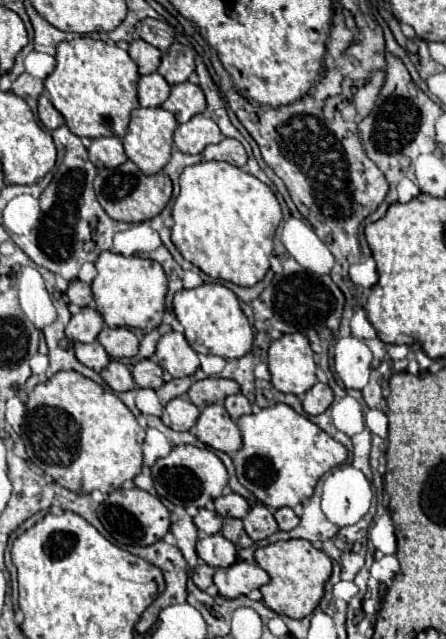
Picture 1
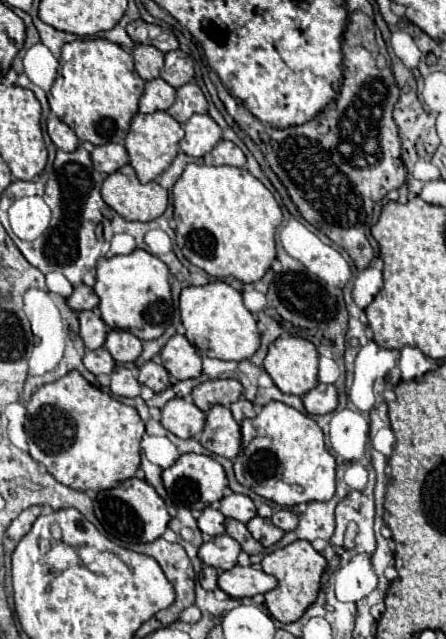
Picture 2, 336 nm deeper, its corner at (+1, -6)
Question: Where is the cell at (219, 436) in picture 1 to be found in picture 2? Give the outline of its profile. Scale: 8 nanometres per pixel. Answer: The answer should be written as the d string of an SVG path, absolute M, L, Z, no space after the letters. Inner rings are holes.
M214 405L206 415L206 425L200 439L210 453L234 459L240 453L240 425L224 405Z

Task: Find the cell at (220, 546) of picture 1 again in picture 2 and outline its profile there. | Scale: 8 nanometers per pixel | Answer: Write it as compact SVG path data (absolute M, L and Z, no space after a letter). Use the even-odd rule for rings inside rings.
M222 533L222 535L214 537L212 541L202 543L202 547L198 551L198 557L210 567L226 571L226 569L232 569L236 565L236 559L238 559L240 551L242 551L240 543L234 541L230 535Z

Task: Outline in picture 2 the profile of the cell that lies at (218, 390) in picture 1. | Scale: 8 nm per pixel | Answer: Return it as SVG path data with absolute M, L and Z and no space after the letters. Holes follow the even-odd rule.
M212 379L200 383L192 391L192 401L204 413L214 405L230 405L242 395L242 385L236 379Z

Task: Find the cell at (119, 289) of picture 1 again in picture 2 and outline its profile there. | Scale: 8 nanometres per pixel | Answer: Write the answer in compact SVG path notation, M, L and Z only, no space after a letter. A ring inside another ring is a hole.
M134 249L130 255L114 255L100 261L94 291L100 297L98 307L104 323L112 329L130 331L140 339L158 339L174 313L168 267L144 249Z

